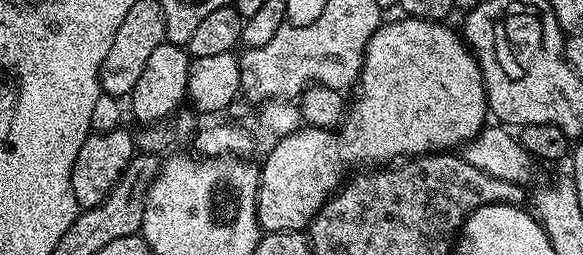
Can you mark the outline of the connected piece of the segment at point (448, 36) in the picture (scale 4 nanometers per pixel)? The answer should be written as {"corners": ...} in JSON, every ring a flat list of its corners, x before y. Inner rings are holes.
{"corners":[[413,16,399,19,389,24,388,21,381,23,370,38,364,51,360,79,354,88,356,101,353,104,351,101,339,127,329,130,301,126,273,143,276,145,269,150,260,168,260,193,256,199,256,214,264,232,307,229,329,195,335,193,353,171,352,164,384,166,404,157,415,158,437,150,456,150,473,140,485,127,487,120,484,119,489,119,490,113,482,70,461,33,447,28,447,23,438,20,419,20]]}

